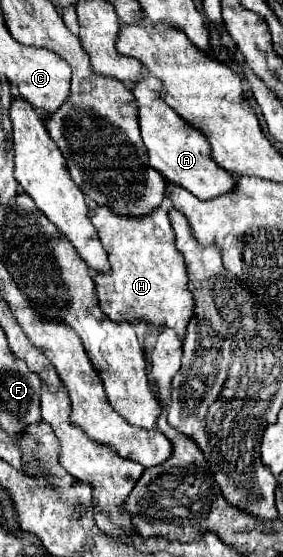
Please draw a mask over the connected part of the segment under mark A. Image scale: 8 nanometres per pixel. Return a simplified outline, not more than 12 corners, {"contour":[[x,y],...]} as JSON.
{"contour":[[145,72],[131,88],[149,164],[199,200],[233,192],[205,134]]}

